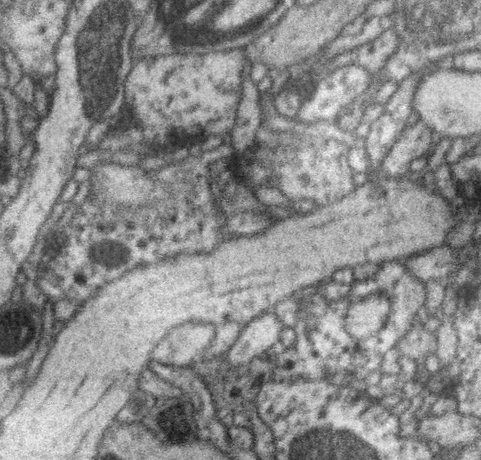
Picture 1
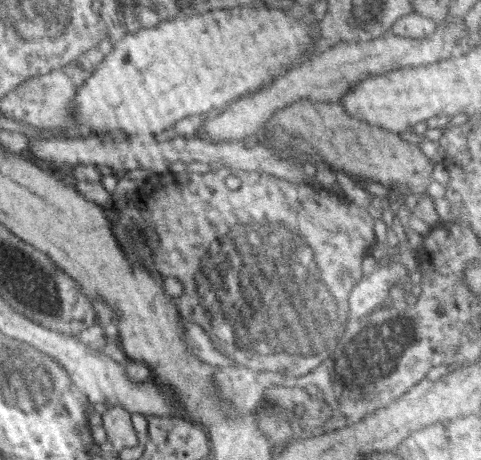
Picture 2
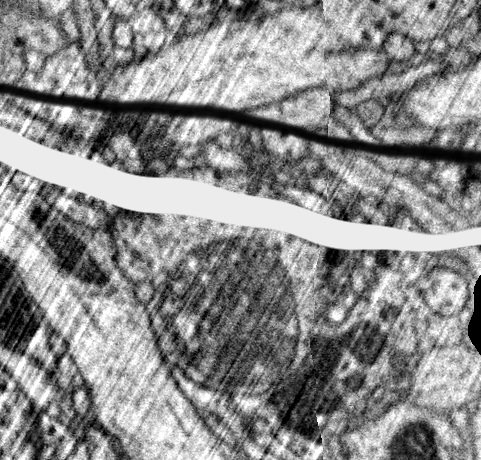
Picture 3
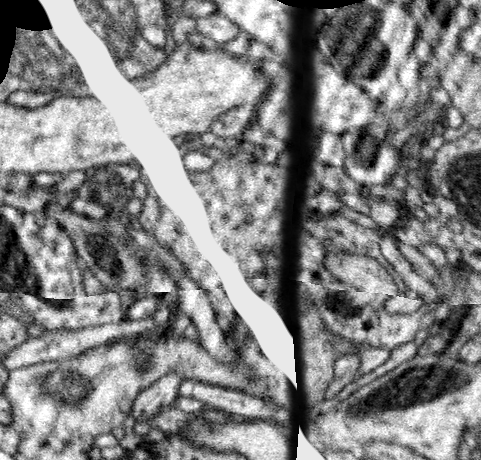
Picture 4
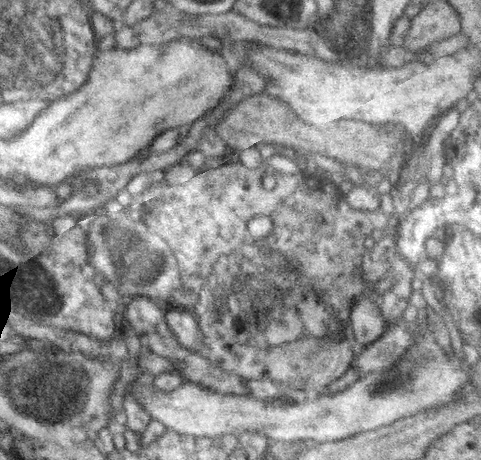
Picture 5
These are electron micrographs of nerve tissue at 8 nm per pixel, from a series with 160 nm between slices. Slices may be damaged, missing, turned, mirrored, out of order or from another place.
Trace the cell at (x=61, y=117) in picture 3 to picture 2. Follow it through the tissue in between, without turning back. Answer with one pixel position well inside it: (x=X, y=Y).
(x=45, y=102)

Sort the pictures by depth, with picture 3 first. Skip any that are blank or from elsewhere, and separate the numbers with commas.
3, 2, 5, 4, 1

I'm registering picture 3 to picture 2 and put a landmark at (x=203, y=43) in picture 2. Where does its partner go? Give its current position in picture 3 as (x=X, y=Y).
(x=182, y=65)

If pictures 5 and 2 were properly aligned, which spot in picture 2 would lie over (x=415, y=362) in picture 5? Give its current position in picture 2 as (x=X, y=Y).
(x=396, y=365)

